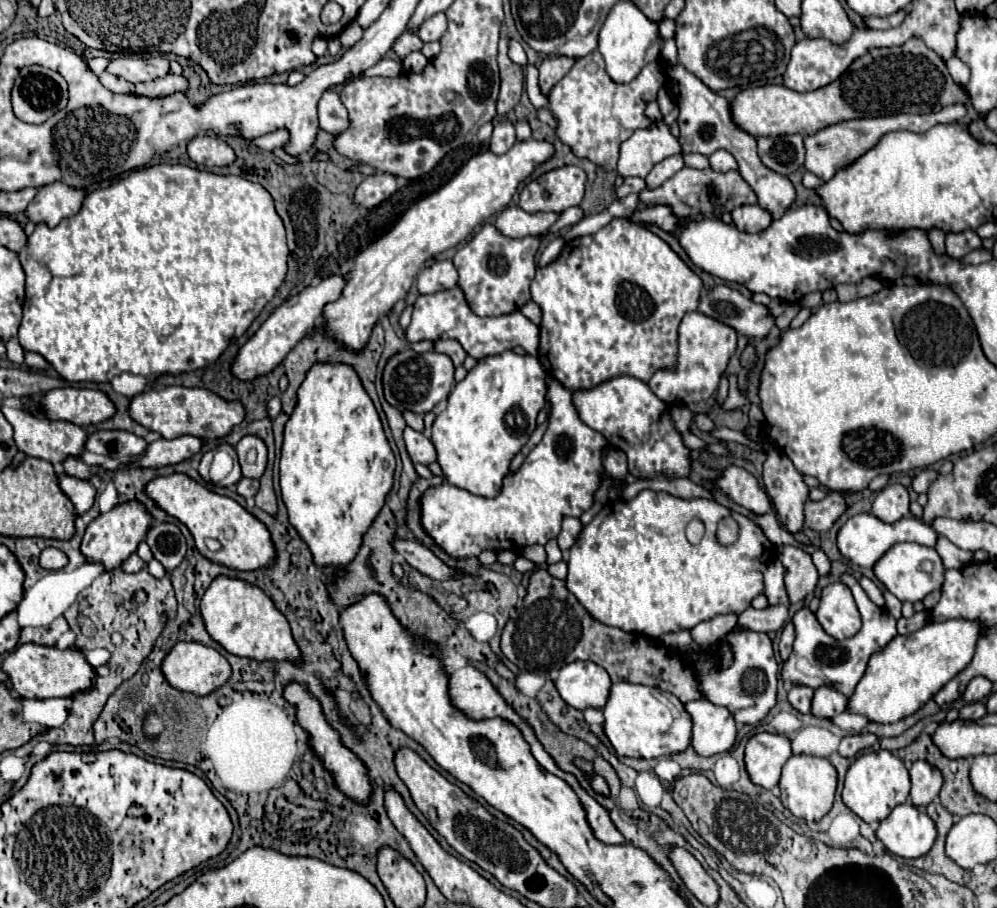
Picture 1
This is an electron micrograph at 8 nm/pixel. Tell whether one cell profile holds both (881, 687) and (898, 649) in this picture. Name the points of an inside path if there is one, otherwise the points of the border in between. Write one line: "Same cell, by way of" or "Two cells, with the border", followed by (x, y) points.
Same cell, by way of (888, 667)

